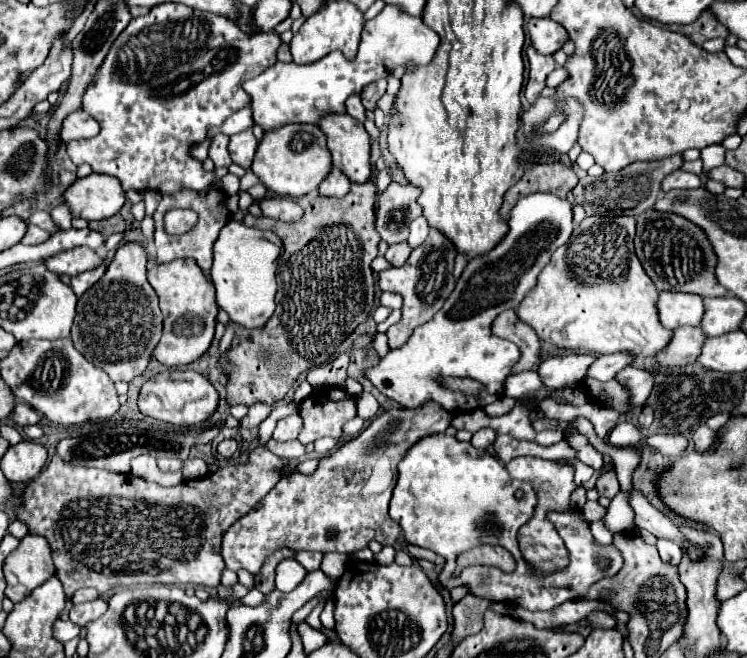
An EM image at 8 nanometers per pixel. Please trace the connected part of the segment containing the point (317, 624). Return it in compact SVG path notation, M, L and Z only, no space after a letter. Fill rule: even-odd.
M321 598L318 605L312 610L312 612L306 619L306 622L316 630L320 630L321 627L320 614L325 604L326 604L325 599Z

